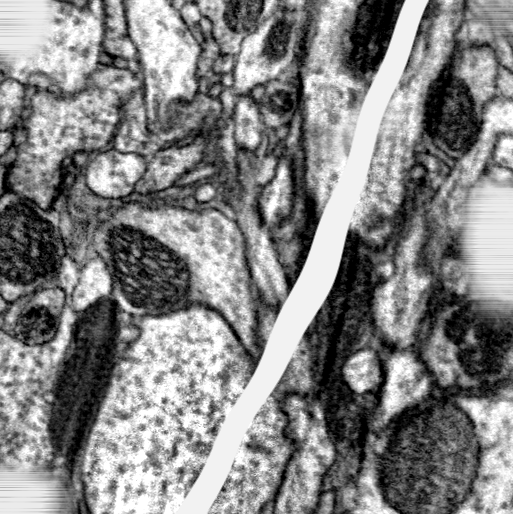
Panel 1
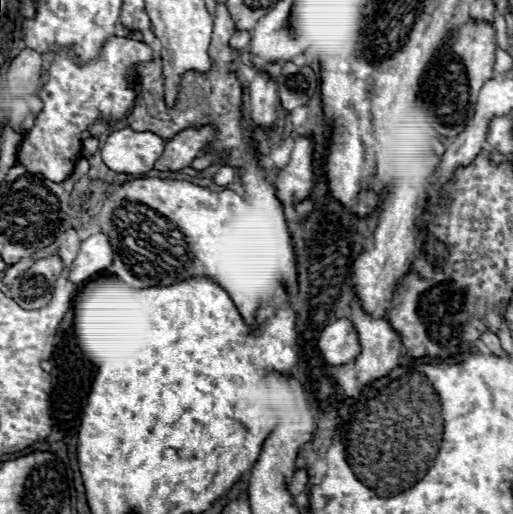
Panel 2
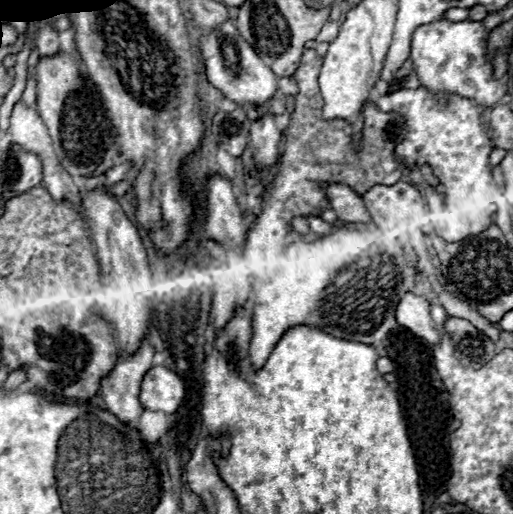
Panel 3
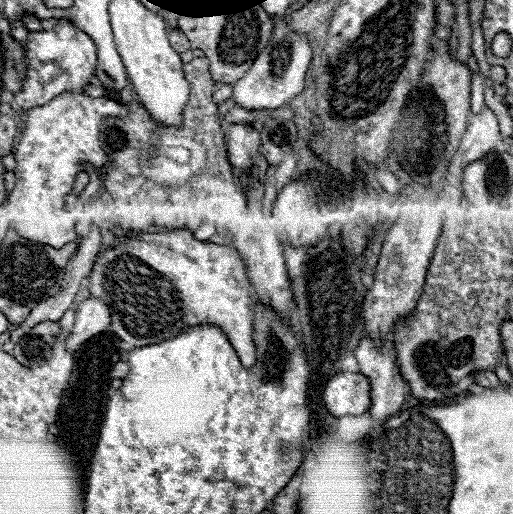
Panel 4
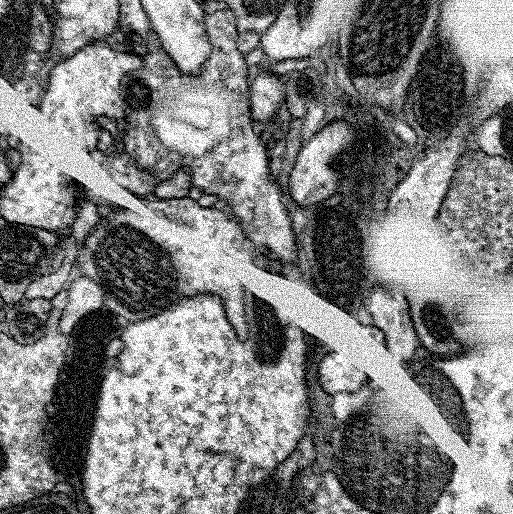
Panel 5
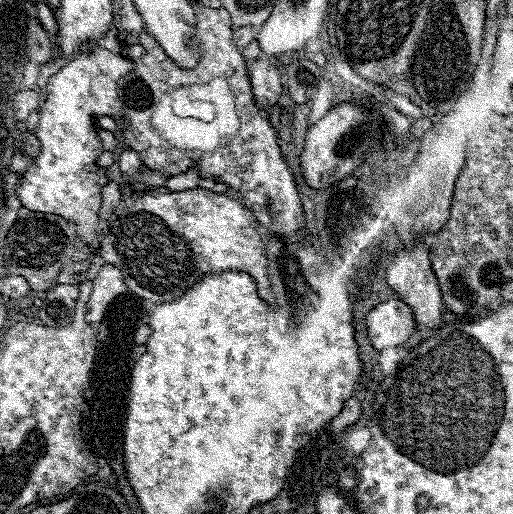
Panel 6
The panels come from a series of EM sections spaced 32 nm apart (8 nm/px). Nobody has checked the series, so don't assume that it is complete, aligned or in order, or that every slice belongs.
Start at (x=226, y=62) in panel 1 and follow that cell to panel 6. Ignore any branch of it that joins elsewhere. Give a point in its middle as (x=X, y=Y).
(x=243, y=38)

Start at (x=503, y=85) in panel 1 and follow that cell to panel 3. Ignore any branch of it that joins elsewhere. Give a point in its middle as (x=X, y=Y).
(x=28, y=99)

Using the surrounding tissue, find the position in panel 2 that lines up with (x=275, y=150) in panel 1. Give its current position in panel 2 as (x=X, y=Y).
(x=291, y=134)

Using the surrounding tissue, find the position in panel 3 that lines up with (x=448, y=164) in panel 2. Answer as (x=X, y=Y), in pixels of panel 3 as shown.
(x=77, y=205)

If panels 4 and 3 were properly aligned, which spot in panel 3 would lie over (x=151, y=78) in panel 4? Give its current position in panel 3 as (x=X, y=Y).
(x=357, y=68)

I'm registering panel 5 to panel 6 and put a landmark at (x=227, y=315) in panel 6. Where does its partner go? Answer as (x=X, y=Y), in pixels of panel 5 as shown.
(x=197, y=335)

